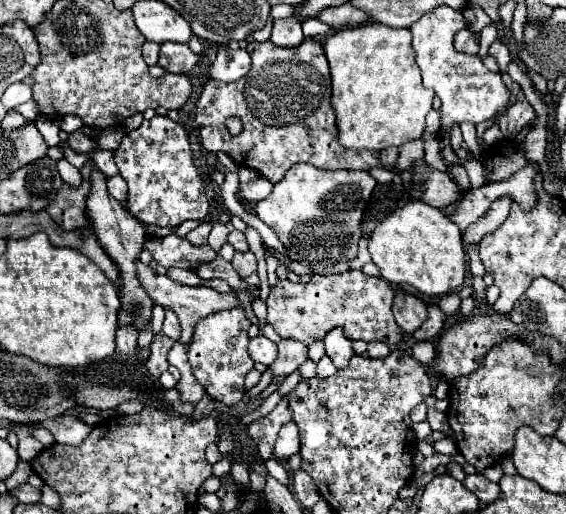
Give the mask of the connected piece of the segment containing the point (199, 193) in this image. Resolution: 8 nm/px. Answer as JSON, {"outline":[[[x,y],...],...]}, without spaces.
{"outline":[[[154,115],[152,119],[144,119],[144,123],[138,129],[126,133],[120,147],[114,151],[114,163],[118,165],[120,175],[128,183],[128,211],[138,221],[148,223],[148,225],[154,223],[160,227],[178,227],[186,219],[204,219],[206,217],[210,203],[206,197],[204,179],[202,179],[198,167],[194,165],[188,133],[184,131],[184,127],[180,123],[172,121],[170,117]]]}

